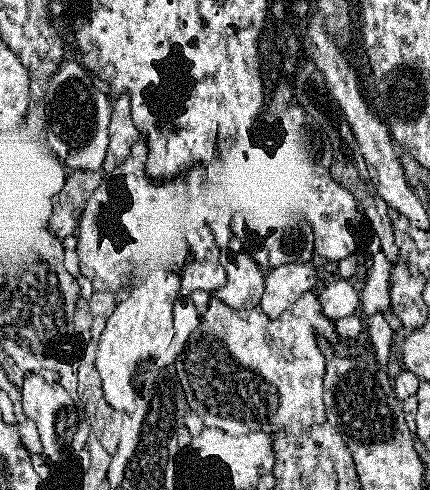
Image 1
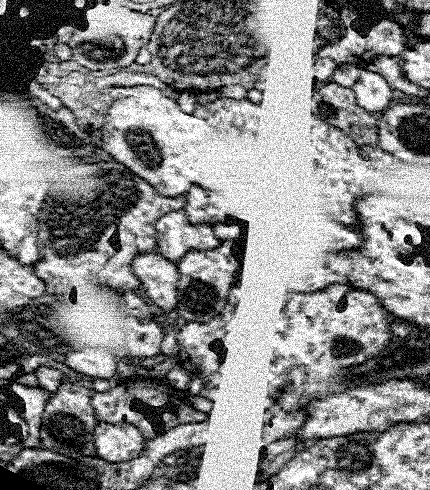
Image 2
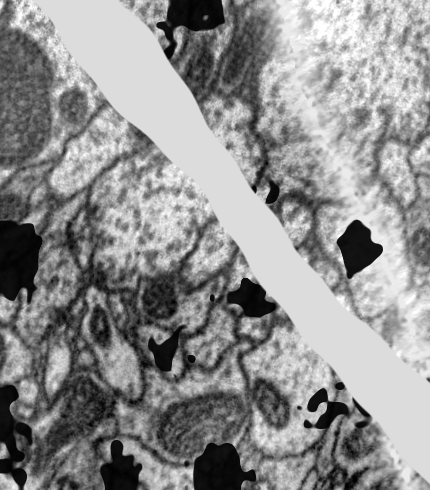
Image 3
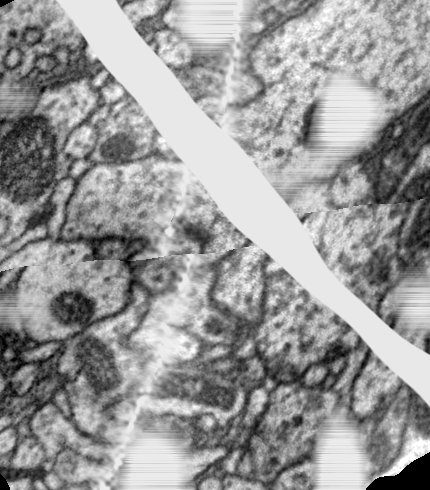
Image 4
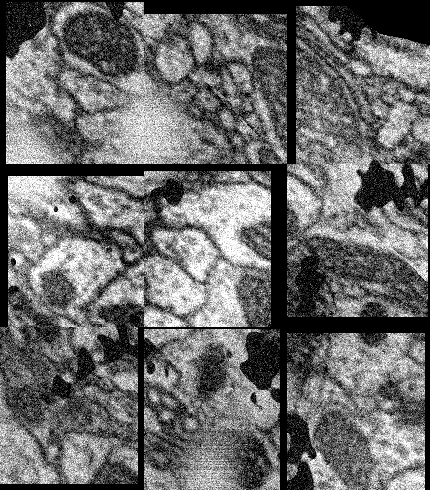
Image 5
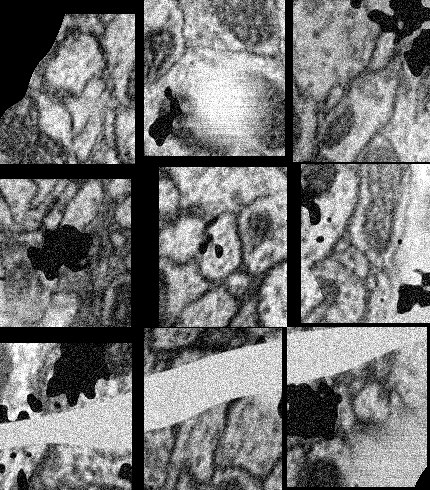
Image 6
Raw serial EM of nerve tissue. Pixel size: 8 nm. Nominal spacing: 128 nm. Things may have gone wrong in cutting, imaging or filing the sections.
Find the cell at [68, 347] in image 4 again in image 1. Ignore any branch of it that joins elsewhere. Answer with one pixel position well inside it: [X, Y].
[242, 369]

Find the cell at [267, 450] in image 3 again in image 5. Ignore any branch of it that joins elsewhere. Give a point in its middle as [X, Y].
[226, 212]

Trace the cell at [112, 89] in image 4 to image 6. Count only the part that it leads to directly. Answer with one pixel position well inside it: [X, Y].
[377, 222]

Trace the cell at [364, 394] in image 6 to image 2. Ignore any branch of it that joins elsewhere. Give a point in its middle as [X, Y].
[372, 92]

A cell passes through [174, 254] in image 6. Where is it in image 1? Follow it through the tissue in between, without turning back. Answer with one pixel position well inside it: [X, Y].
[284, 285]

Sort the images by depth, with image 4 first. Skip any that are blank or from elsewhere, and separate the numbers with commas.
4, 3, 2, 1, 5, 6

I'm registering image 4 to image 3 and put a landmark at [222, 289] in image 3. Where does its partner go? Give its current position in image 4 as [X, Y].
[206, 267]

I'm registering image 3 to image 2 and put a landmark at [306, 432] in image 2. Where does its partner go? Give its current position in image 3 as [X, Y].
[82, 160]

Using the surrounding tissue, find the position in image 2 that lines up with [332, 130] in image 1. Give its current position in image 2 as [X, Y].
[350, 373]

